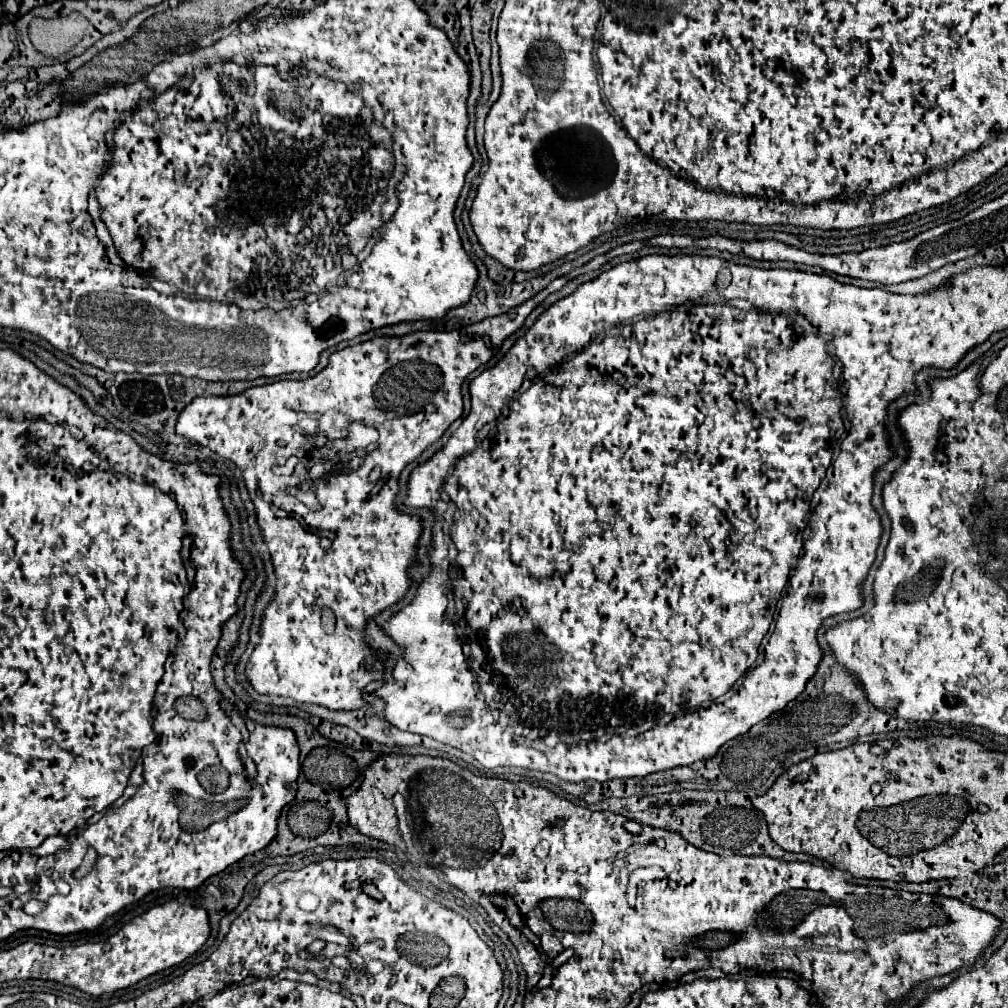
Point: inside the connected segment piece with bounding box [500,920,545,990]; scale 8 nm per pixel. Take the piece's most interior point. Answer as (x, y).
(529, 957)

